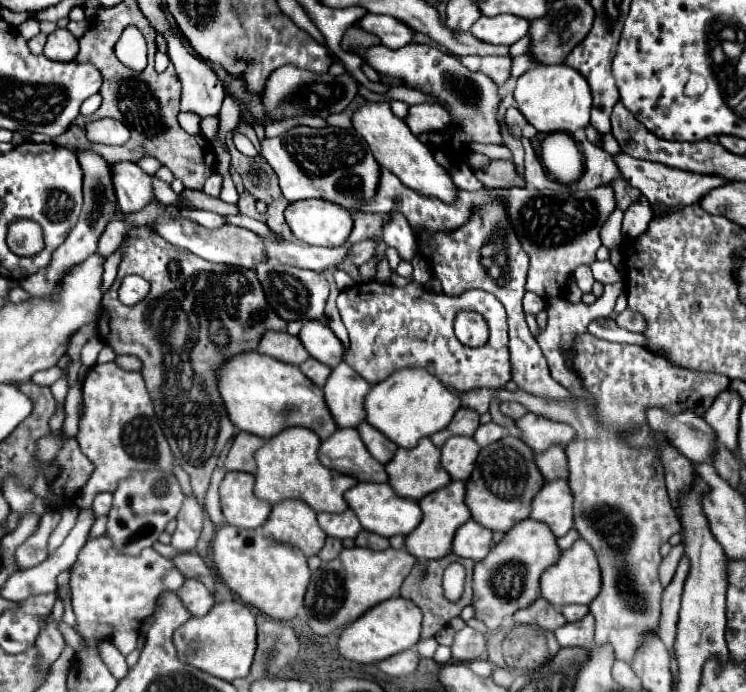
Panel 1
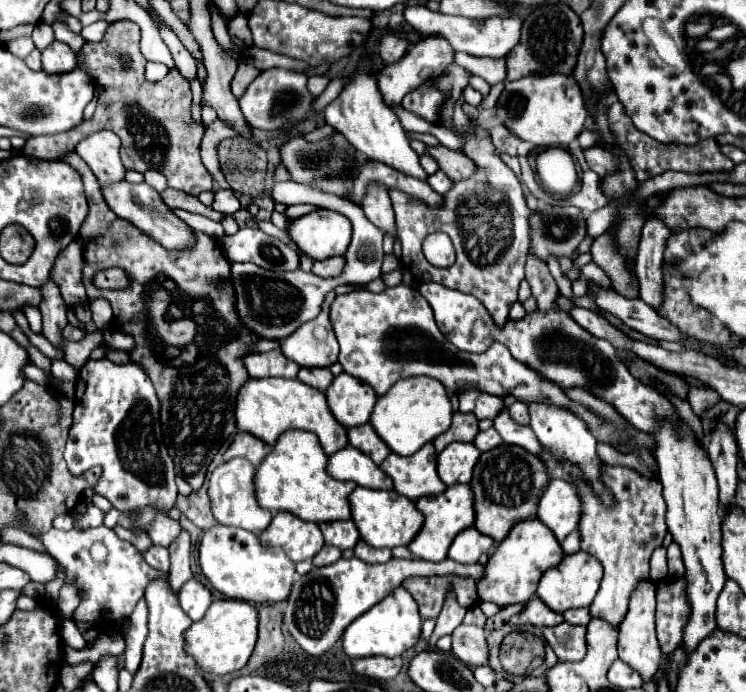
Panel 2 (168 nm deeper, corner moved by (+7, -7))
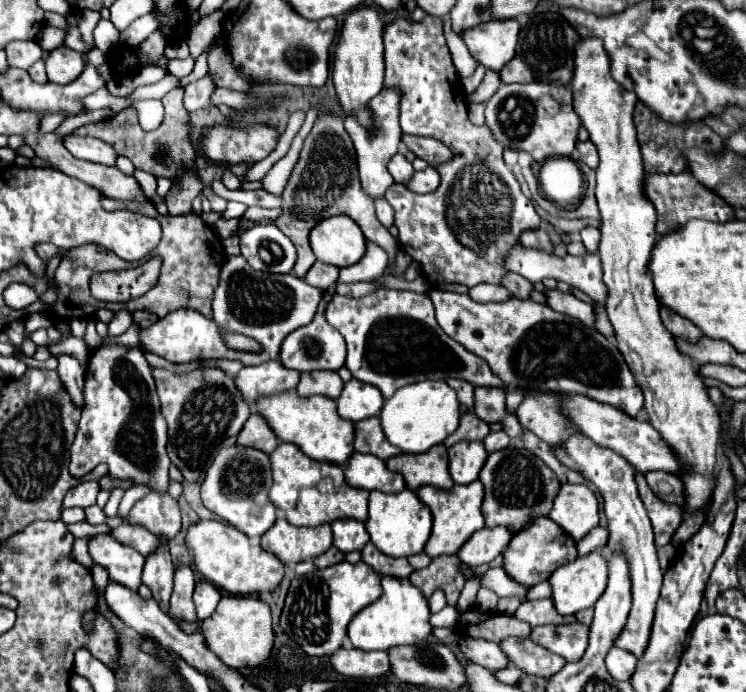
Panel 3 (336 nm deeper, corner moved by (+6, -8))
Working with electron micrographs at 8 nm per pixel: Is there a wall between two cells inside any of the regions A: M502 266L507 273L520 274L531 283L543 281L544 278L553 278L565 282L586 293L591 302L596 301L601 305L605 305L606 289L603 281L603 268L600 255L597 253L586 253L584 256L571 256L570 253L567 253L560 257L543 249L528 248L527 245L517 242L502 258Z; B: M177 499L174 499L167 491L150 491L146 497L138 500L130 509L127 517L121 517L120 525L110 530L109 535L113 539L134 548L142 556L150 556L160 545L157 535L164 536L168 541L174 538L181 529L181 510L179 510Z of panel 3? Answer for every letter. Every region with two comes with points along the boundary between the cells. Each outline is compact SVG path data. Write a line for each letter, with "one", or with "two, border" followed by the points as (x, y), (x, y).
A: one
B: two, border (125, 519), (132, 523), (142, 524), (156, 535)

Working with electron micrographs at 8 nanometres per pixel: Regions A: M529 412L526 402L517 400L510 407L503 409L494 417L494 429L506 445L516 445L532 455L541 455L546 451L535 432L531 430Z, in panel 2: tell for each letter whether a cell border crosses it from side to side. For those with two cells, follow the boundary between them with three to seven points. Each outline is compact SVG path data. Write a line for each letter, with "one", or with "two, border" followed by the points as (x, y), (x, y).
A: two, border (508, 408), (507, 413), (511, 418), (527, 425)

